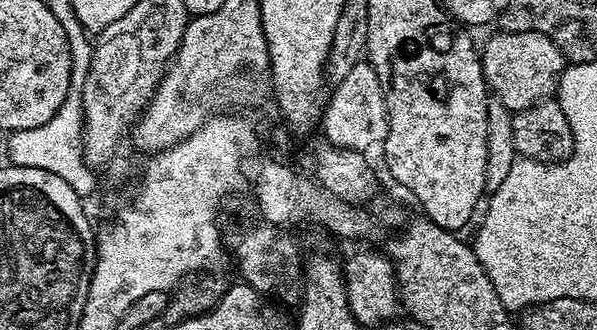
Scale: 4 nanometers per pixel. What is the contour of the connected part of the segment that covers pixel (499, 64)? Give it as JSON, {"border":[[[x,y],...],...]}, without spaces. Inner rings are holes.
{"border":[[[494,31],[487,39],[486,46],[481,46],[480,56],[487,90],[511,111],[527,109],[537,101],[553,98],[558,91],[558,80],[562,70],[568,64],[556,43],[539,33]]]}

